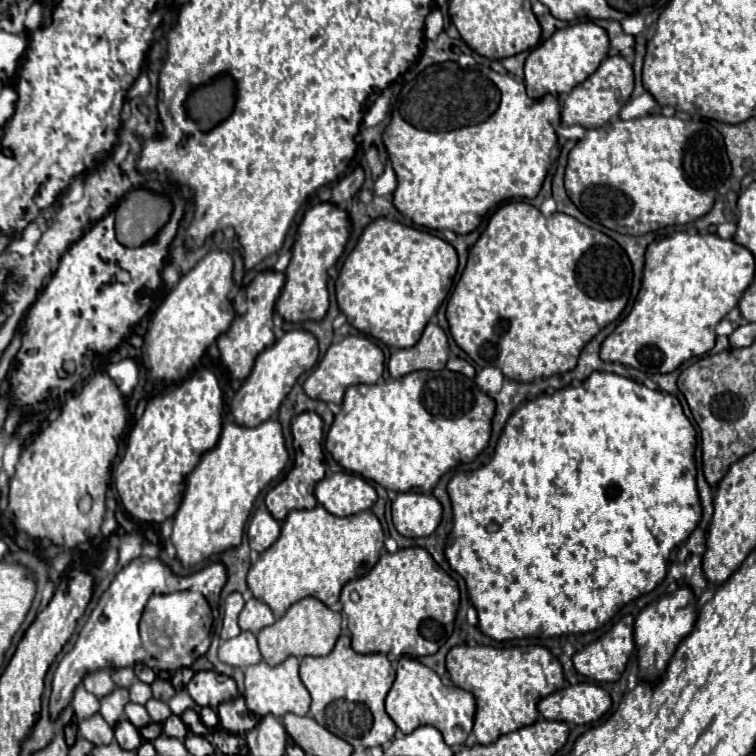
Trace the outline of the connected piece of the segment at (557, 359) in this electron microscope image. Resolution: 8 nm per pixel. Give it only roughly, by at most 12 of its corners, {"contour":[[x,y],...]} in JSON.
{"contour":[[502,204],[448,300],[480,368],[576,366],[632,266],[568,214]]}

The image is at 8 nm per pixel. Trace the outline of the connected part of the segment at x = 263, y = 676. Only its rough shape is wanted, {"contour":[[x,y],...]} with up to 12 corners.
{"contour":[[298,658],[244,672],[244,700],[258,716],[306,716],[310,694]]}

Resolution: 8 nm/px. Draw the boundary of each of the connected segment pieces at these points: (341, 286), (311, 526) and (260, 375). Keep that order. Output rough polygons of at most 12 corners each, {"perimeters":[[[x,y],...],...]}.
{"perimeters":[[[378,218],[336,280],[348,324],[418,342],[456,250]],[[292,510],[250,566],[248,588],[284,616],[306,596],[332,606],[374,568],[370,510]],[[286,332],[258,354],[230,414],[258,426],[278,412],[298,376],[318,360],[318,342]]]}

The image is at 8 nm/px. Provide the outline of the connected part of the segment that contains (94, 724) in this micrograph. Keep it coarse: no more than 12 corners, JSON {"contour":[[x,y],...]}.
{"contour":[[100,714],[82,720],[78,732],[94,746],[114,742],[110,728]]}

